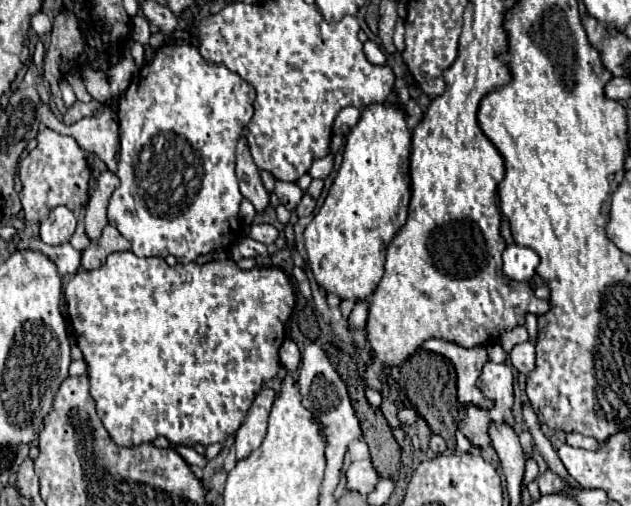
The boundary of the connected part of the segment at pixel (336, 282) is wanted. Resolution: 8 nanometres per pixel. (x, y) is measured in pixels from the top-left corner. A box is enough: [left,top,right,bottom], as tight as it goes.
[305,102,411,300]

